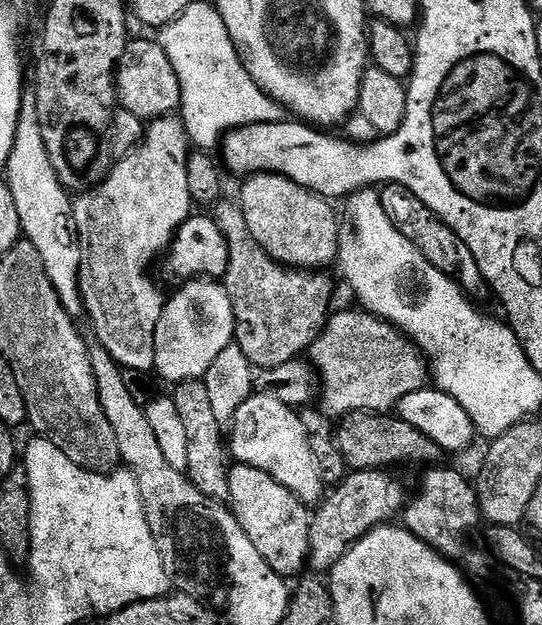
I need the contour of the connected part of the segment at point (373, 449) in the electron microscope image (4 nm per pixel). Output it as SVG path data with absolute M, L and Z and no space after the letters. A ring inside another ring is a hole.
M347 413L337 426L336 440L342 460L351 470L389 470L394 467L390 465L398 465L401 461L411 461L414 465L422 465L421 467L434 467L444 457L442 448L432 439L428 439L424 431L412 427L412 423L397 415L385 413Z

